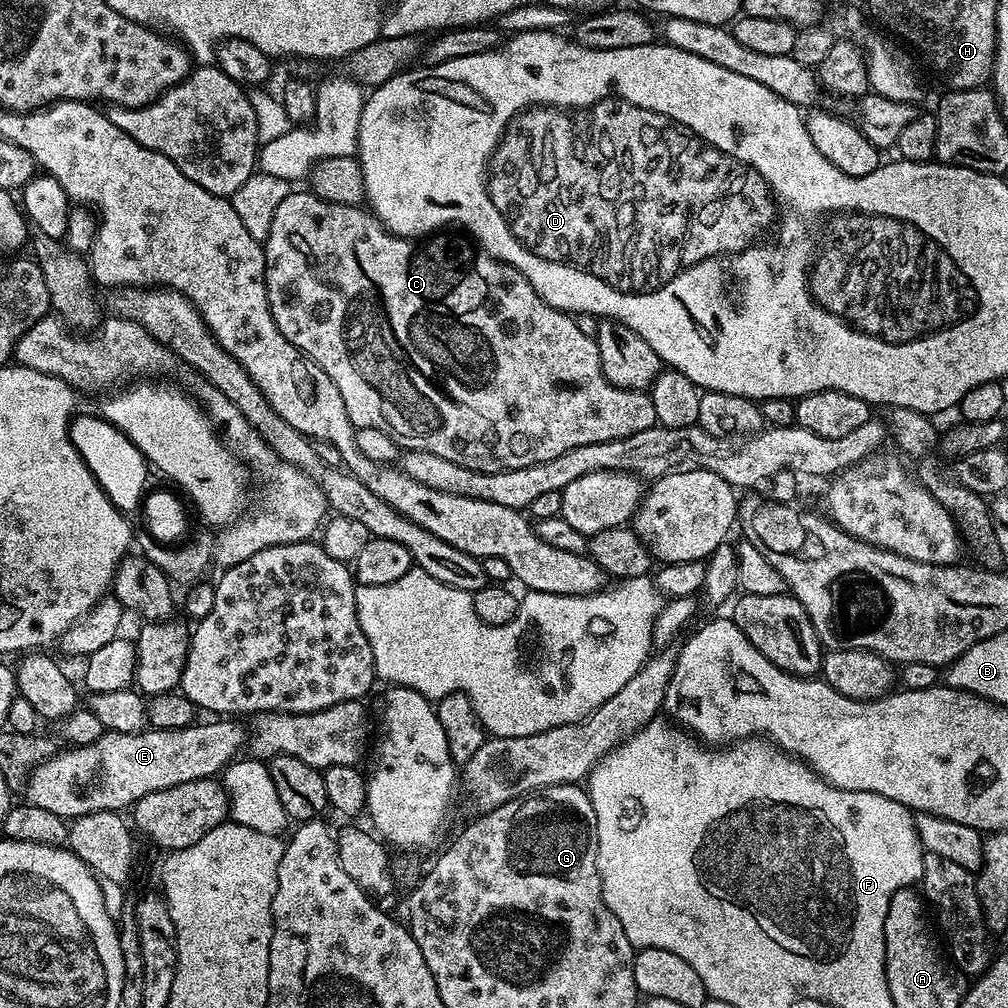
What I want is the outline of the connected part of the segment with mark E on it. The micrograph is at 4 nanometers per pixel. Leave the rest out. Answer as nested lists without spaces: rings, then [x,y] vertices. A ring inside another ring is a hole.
[[[212,718],[209,724],[195,722],[182,729],[160,729],[122,734],[105,731],[94,742],[79,746],[68,746],[57,751],[49,760],[42,761],[28,777],[26,785],[27,803],[40,806],[45,810],[63,818],[77,818],[94,814],[96,811],[112,811],[131,809],[137,800],[141,800],[148,792],[166,790],[170,786],[178,786],[182,782],[210,780],[219,777],[224,769],[241,755],[246,748],[246,728],[243,723],[232,718]]]

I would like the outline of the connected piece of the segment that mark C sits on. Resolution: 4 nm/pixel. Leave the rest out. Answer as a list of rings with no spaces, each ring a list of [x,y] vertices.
[[[310,190],[289,191],[274,214],[274,222],[270,222],[270,234],[262,243],[268,305],[274,322],[294,347],[301,348],[305,356],[330,374],[334,386],[338,386],[338,394],[342,394],[342,402],[346,402],[346,414],[350,414],[350,422],[355,428],[382,430],[390,434],[401,449],[438,454],[438,458],[446,458],[446,462],[454,462],[470,470],[505,472],[522,470],[522,466],[534,466],[538,462],[550,462],[550,458],[558,458],[558,454],[566,454],[566,450],[574,450],[574,446],[630,438],[634,434],[642,434],[642,430],[657,427],[651,395],[647,391],[635,392],[611,384],[606,374],[602,374],[595,339],[582,334],[569,313],[559,312],[547,304],[536,293],[534,286],[530,286],[527,278],[514,270],[514,266],[496,260],[488,252],[477,250],[471,243],[463,244],[456,236],[440,235],[444,234],[429,235],[423,242],[393,236],[371,211],[360,206],[320,200]]]

